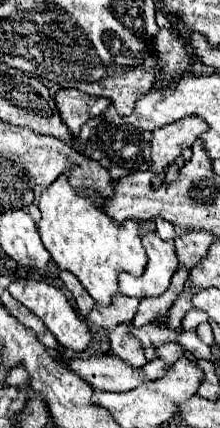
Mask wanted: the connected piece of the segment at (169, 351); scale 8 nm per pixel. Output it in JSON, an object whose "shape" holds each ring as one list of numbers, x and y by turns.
{"shape":[[167,343,167,345,159,347,159,349,157,349,157,355,155,355,155,357,157,357,157,359,165,359,165,363,169,363,169,365,171,365,173,361,177,361,177,359,181,357,181,353,183,353,185,357,189,357,191,361,195,361,195,359,193,359,191,355,187,355,187,353,185,353,181,347,177,347,177,343]]}

